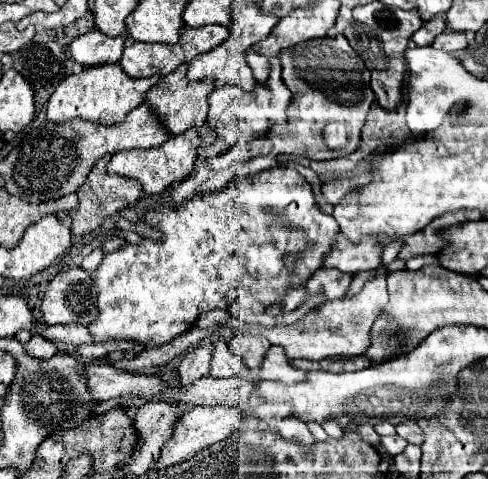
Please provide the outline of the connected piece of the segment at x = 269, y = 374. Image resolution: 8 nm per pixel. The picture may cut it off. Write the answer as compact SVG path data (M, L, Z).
M272 346L268 350L268 356L264 356L264 364L260 364L260 372L256 372L258 380L280 380L282 378L282 366L288 366L288 356L284 354L284 348Z

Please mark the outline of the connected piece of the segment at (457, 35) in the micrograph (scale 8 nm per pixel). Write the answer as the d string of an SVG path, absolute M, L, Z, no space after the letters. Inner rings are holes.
M444 32L444 34L440 34L440 36L434 40L432 46L442 48L442 50L446 50L446 52L454 52L456 46L458 46L458 50L466 48L466 46L468 46L468 38L466 38L464 32Z

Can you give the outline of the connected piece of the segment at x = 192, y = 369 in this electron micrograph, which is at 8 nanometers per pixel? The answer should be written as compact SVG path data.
M202 344L196 350L188 352L178 368L180 382L188 386L198 378L210 376L210 358L212 358L212 344Z

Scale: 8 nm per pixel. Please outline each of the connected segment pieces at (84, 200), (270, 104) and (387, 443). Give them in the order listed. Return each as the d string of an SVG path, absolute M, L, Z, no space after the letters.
M112 154L100 158L96 162L96 166L92 168L92 172L88 174L88 180L76 192L78 198L80 198L80 204L74 210L74 218L72 218L74 220L72 222L72 234L74 236L84 236L84 234L96 230L108 216L114 216L122 208L130 206L142 194L142 186L136 180L130 180L130 178L124 178L124 176L118 176L118 174L108 174L106 172L106 164L110 162L110 158L112 158Z
M282 82L278 84L276 90L272 90L270 84L266 84L266 86L258 86L254 92L244 92L236 84L230 84L230 86L224 84L220 88L214 88L212 94L208 96L208 104L210 104L208 126L216 130L216 142L212 142L206 148L200 148L198 156L208 158L208 156L222 154L226 148L238 142L240 134L244 140L254 140L254 138L264 136L274 122L280 122L284 118L288 102L290 102L290 92Z
M394 434L394 436L382 436L382 444L384 444L384 448L392 454L392 456L396 456L396 454L400 454L400 452L404 452L404 448L406 448L406 440L404 438L400 438L398 434Z

